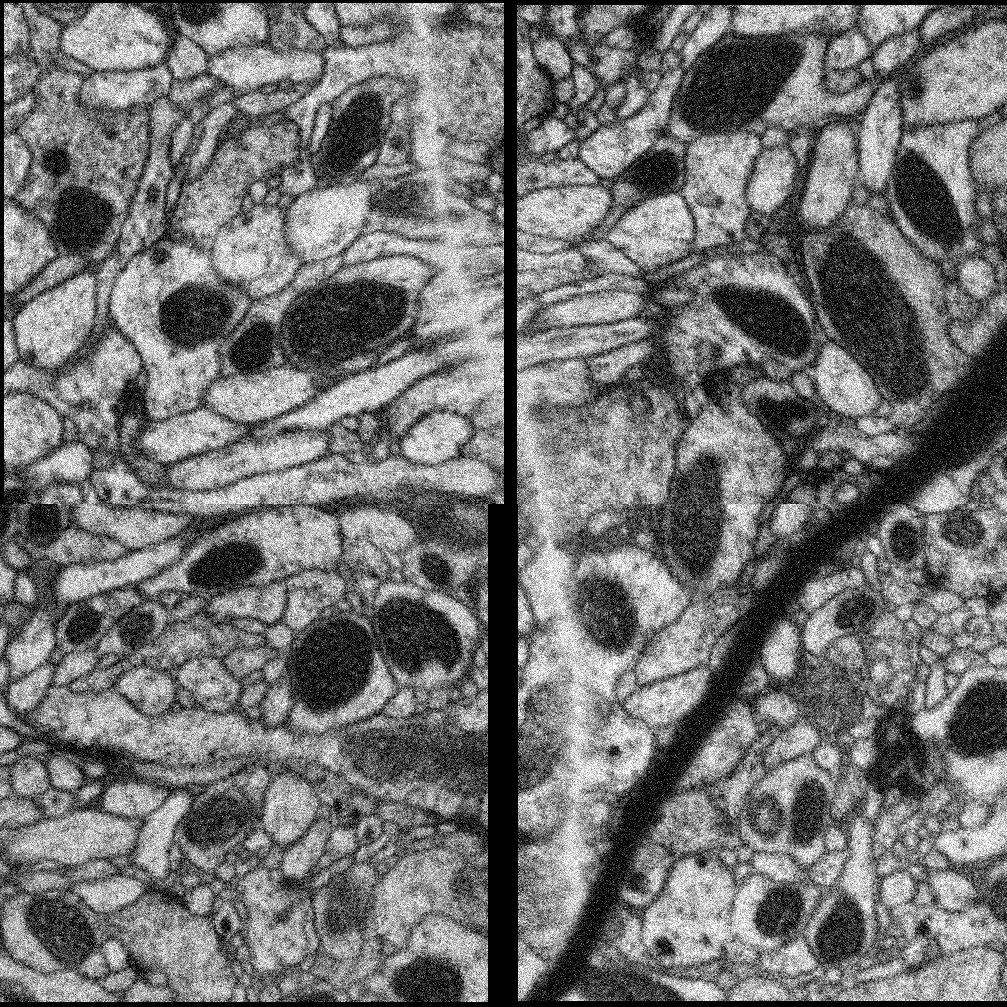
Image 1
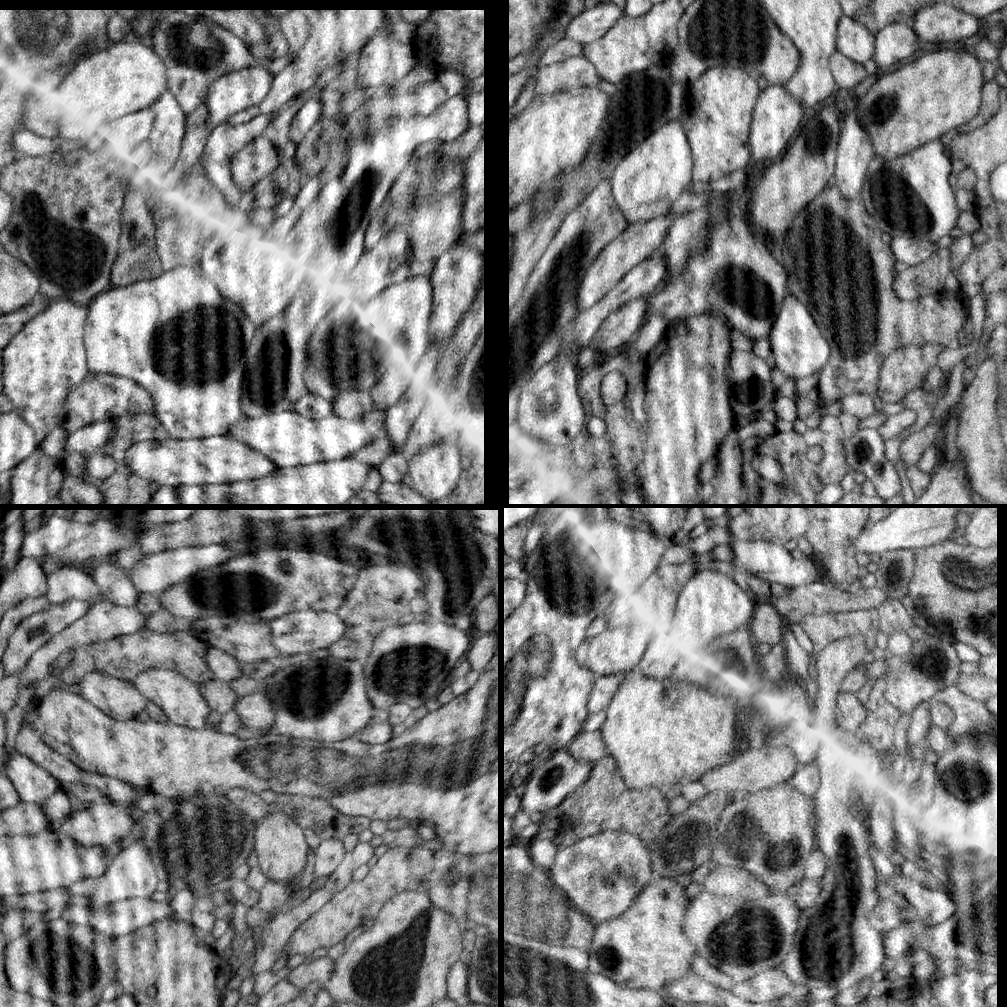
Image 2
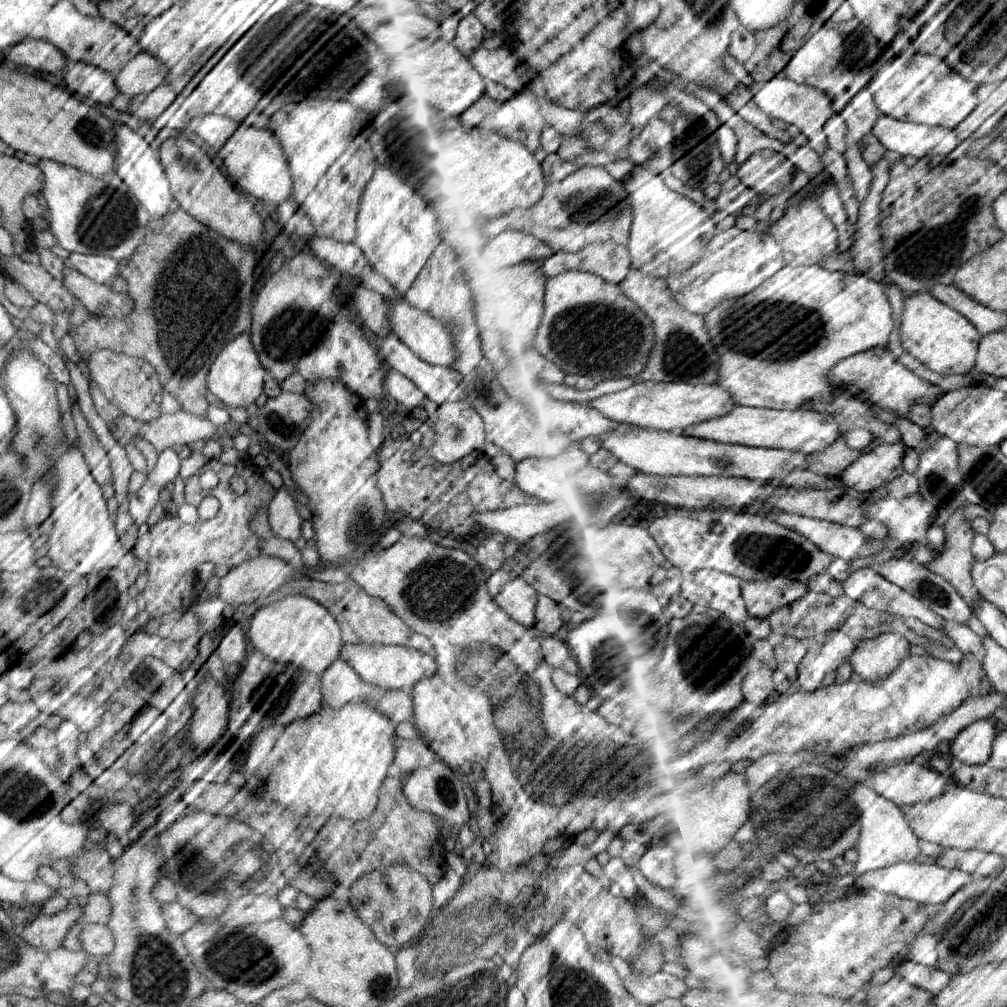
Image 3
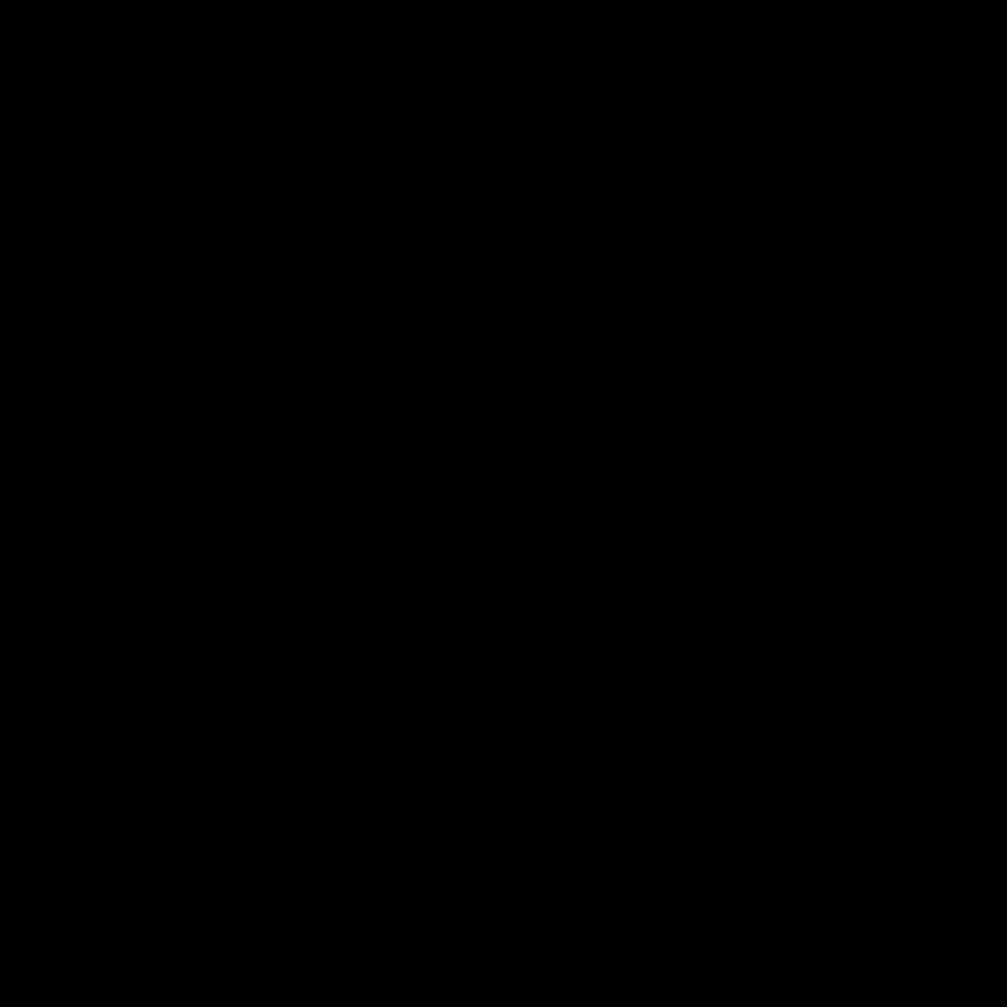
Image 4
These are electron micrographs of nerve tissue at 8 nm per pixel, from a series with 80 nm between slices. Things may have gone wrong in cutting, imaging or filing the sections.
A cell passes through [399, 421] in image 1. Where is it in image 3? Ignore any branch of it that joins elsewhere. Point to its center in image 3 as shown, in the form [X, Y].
[510, 426]

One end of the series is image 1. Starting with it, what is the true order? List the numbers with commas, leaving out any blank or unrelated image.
1, 3, 2

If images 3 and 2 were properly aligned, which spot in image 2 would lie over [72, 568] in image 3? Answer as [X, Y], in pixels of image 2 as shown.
[933, 545]

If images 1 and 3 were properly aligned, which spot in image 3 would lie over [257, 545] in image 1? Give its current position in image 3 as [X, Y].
[742, 542]

